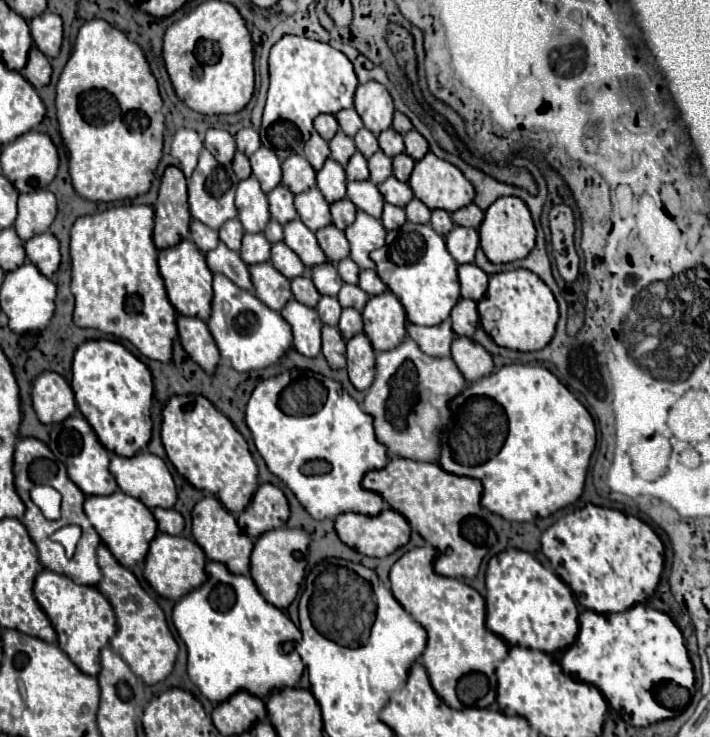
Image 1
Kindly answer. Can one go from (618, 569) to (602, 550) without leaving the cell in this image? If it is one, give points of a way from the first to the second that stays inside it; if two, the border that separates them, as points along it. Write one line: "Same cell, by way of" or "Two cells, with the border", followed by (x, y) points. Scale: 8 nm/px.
Same cell, by way of (616, 566)

